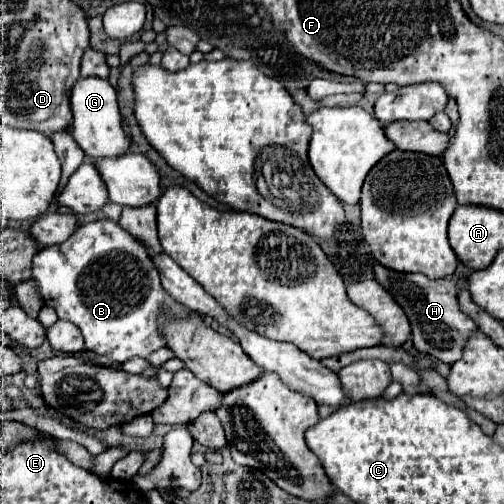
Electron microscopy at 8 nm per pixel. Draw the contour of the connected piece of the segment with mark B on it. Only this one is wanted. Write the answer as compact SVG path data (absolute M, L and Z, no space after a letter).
M109 219L85 223L65 243L43 247L33 257L33 281L37 281L45 305L53 307L59 319L67 319L81 329L85 337L85 347L97 355L113 359L115 363L125 363L133 357L147 359L153 351L167 345L157 323L161 311L165 311L169 319L185 319L193 313L183 303L177 303L161 287L157 267L153 267L153 261L149 259L145 247L135 237L131 237L119 223Z

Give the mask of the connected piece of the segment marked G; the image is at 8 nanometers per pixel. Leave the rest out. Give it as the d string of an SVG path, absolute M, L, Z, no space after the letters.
M95 77L79 79L71 93L71 109L73 109L71 133L73 133L73 139L77 139L77 143L85 155L89 155L93 159L103 159L103 157L117 157L117 155L123 155L129 151L131 139L127 137L127 133L121 127L117 95L109 81L95 79Z

